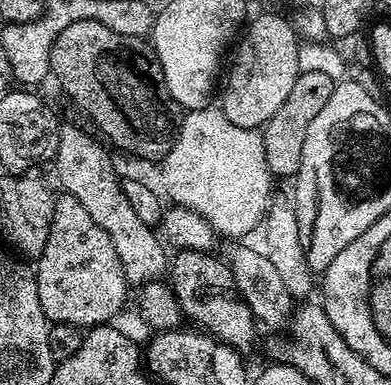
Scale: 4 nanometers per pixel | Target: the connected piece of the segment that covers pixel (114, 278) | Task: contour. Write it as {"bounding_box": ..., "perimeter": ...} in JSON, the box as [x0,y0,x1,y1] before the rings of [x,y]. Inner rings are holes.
{"bounding_box":[34,193,130,329],"perimeter":[[[64,193],[55,200],[52,224],[45,248],[34,267],[36,284],[38,285],[38,301],[42,301],[44,316],[52,323],[69,323],[77,329],[91,329],[108,325],[124,307],[124,298],[128,295],[130,284],[124,275],[122,261],[118,261],[118,252],[114,250],[114,241],[106,237],[106,229],[101,229],[82,209],[82,201]]]}

